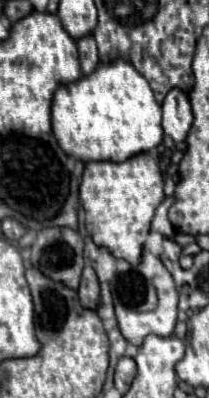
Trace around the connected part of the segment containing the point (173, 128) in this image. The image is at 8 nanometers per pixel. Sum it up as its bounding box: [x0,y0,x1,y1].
[162,87,192,141]

